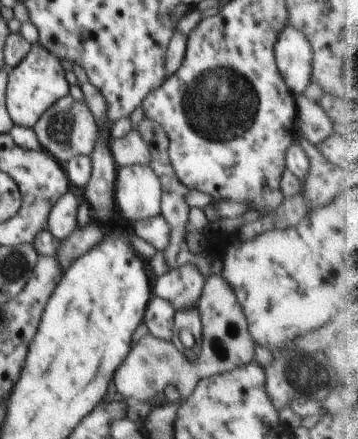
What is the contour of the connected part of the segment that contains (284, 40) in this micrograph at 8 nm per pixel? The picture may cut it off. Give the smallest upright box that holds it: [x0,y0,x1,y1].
[274,25,313,96]

